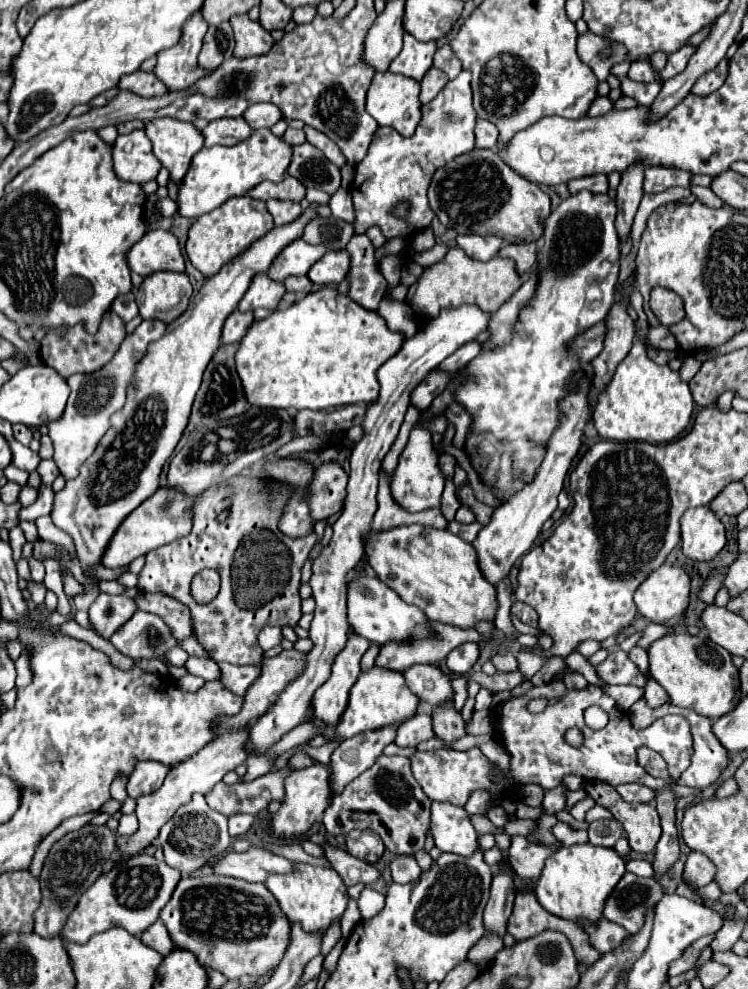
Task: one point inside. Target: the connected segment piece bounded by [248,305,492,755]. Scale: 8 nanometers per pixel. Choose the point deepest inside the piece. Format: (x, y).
(439, 338)

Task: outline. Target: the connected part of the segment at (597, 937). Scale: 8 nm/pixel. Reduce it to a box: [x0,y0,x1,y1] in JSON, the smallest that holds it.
[582,919,628,951]

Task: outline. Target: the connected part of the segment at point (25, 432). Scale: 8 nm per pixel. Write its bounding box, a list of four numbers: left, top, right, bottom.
[12,425,32,446]

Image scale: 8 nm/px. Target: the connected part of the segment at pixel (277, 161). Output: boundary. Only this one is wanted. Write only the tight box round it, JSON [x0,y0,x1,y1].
[178,129,292,219]

